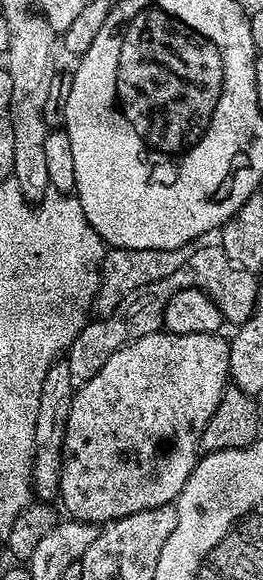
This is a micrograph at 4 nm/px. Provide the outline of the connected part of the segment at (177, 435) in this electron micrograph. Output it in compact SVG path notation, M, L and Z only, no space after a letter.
M160 331L158 333L149 334L148 337L139 338L135 342L124 346L122 349L119 349L116 353L112 355L112 357L105 363L103 367L101 367L98 375L89 382L85 388L78 390L72 396L71 399L71 410L69 411L69 427L65 431L65 449L63 451L63 475L61 477L61 487L59 488L59 497L61 498L61 502L63 501L63 505L68 509L70 516L74 518L74 520L83 522L86 525L91 525L94 527L101 527L101 525L105 524L106 521L119 521L122 517L131 517L134 513L147 513L150 509L159 509L162 505L167 505L176 500L179 494L182 493L183 488L185 487L187 480L189 479L191 472L195 470L197 464L197 458L200 456L199 453L199 440L203 437L203 432L208 432L210 423L212 419L214 419L216 413L219 412L219 404L221 403L221 399L223 398L223 390L228 388L229 385L229 374L231 368L229 367L229 345L226 340L222 341L222 336L212 335L210 337L175 337L171 333L166 331Z

